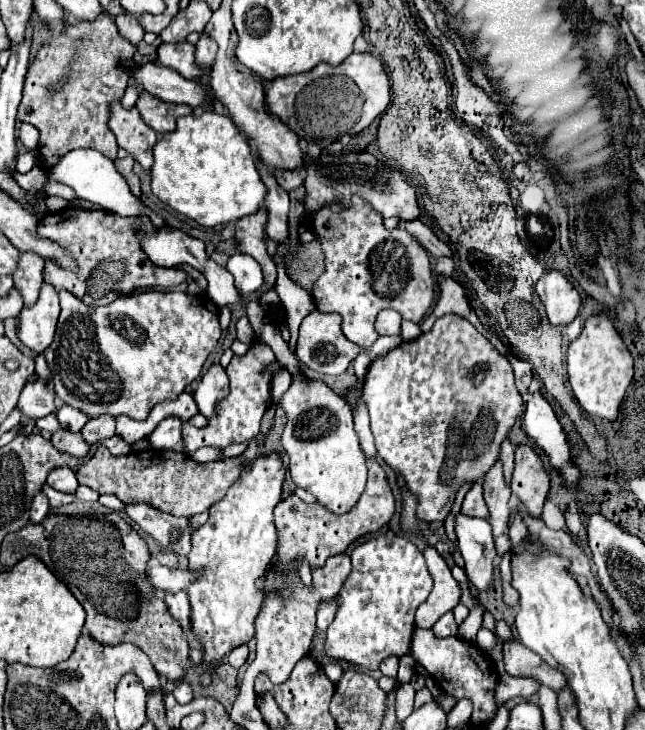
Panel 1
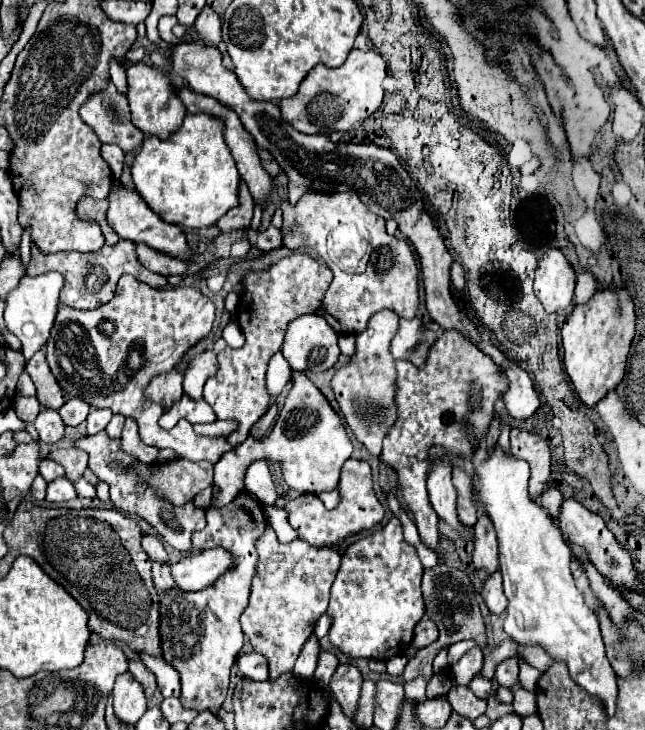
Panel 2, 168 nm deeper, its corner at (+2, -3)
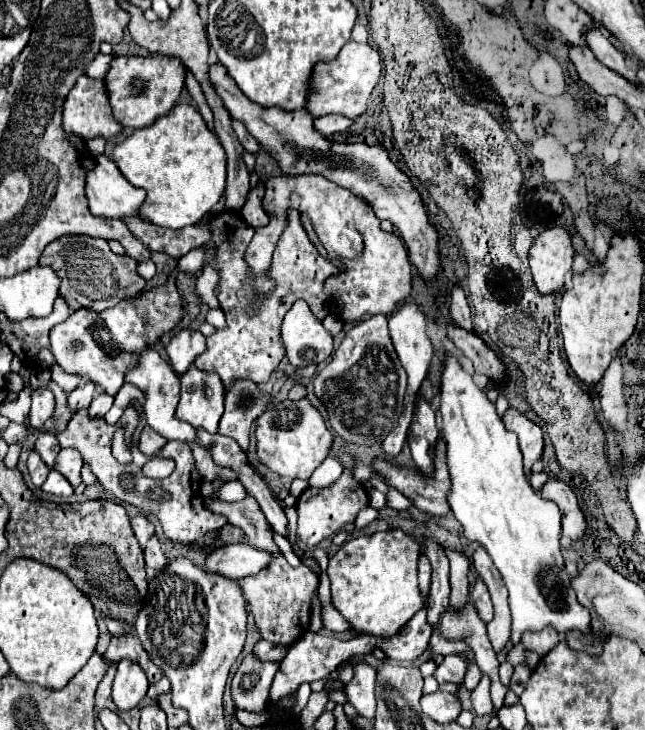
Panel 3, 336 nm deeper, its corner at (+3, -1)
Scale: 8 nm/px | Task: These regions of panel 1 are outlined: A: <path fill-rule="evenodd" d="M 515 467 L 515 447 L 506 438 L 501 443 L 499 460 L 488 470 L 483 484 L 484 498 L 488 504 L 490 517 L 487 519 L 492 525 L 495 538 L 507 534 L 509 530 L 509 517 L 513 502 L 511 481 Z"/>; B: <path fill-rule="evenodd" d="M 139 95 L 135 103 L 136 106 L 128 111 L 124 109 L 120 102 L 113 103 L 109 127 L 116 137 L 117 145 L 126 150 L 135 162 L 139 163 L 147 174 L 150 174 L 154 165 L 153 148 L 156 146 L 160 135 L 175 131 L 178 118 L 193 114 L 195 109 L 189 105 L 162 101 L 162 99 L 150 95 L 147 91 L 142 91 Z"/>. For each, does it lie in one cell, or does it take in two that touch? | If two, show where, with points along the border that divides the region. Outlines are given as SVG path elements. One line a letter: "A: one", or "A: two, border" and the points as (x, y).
A: two, border (499, 460), (502, 463), (503, 479), (509, 485)
B: two, border (136, 106), (142, 120), (159, 135)

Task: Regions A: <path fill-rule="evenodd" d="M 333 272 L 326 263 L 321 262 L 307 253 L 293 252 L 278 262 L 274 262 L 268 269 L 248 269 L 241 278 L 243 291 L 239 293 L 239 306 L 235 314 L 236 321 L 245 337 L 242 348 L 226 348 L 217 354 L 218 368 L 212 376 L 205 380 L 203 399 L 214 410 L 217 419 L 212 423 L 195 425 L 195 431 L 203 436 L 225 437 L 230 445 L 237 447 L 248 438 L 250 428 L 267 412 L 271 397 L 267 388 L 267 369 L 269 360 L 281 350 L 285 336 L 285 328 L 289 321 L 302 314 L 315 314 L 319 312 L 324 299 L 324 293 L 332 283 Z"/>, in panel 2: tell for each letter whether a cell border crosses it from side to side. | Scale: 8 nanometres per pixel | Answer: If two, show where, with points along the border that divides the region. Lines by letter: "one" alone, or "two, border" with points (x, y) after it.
A: two, border (217, 420), (234, 419), (237, 422), (235, 429), (226, 438)

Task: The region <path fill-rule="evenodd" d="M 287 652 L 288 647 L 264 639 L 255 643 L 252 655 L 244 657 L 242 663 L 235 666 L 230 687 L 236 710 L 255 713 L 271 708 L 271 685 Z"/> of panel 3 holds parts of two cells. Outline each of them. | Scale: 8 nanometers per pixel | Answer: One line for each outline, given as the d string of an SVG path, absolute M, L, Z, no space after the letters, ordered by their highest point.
M258 640L255 643L252 655L258 662L280 663L287 655L288 647L277 646L267 640Z
M254 655L244 657L242 663L235 666L230 686L235 709L255 713L271 708L271 685L279 668L280 663L258 662Z

